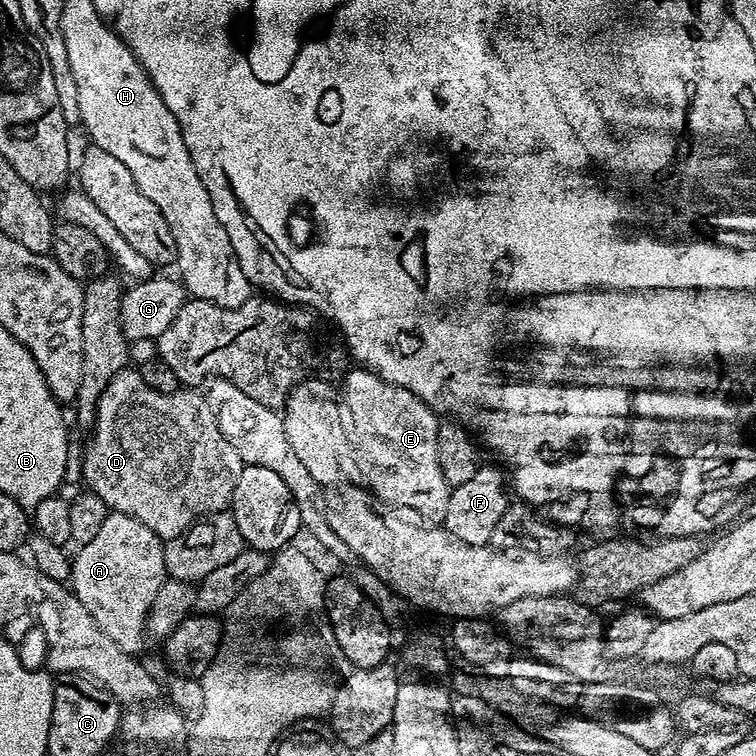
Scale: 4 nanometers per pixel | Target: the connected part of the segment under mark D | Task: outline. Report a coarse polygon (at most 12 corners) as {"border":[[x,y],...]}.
{"border":[[126,367],[87,491],[161,541],[232,503],[244,460],[199,391]]}

